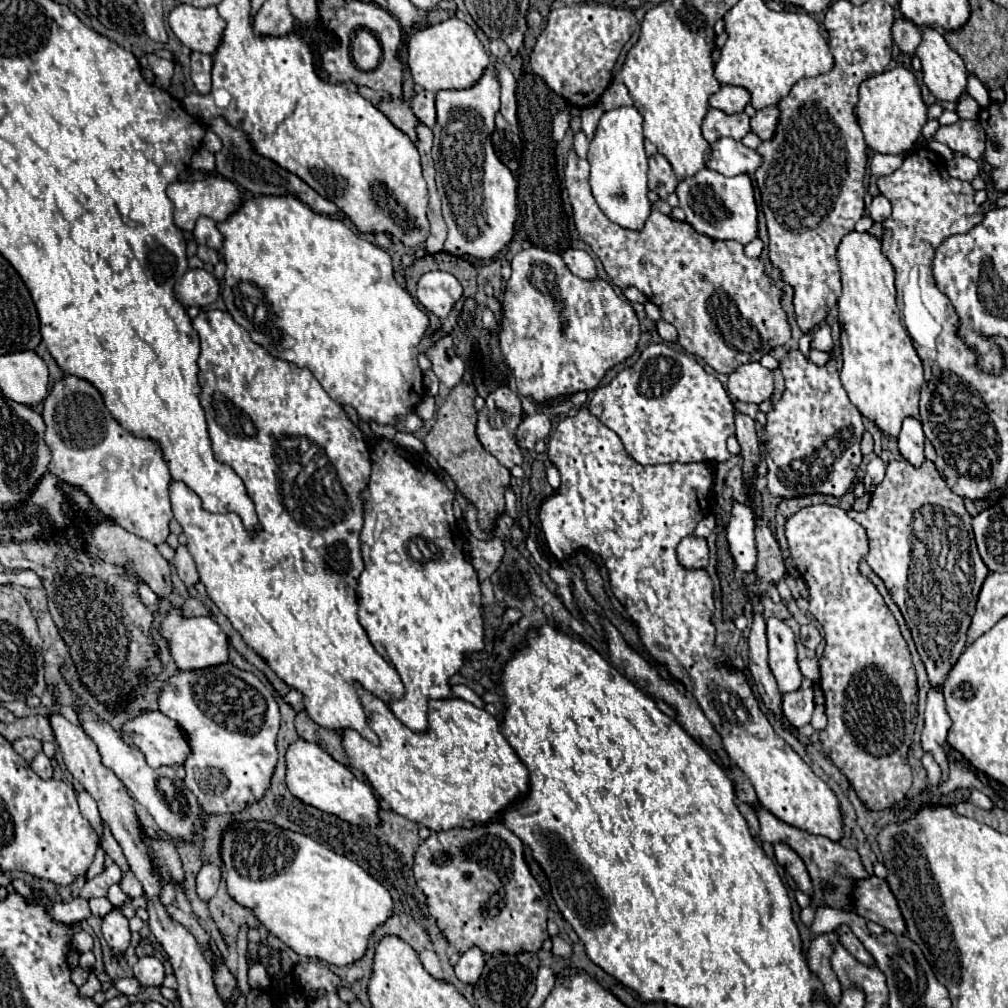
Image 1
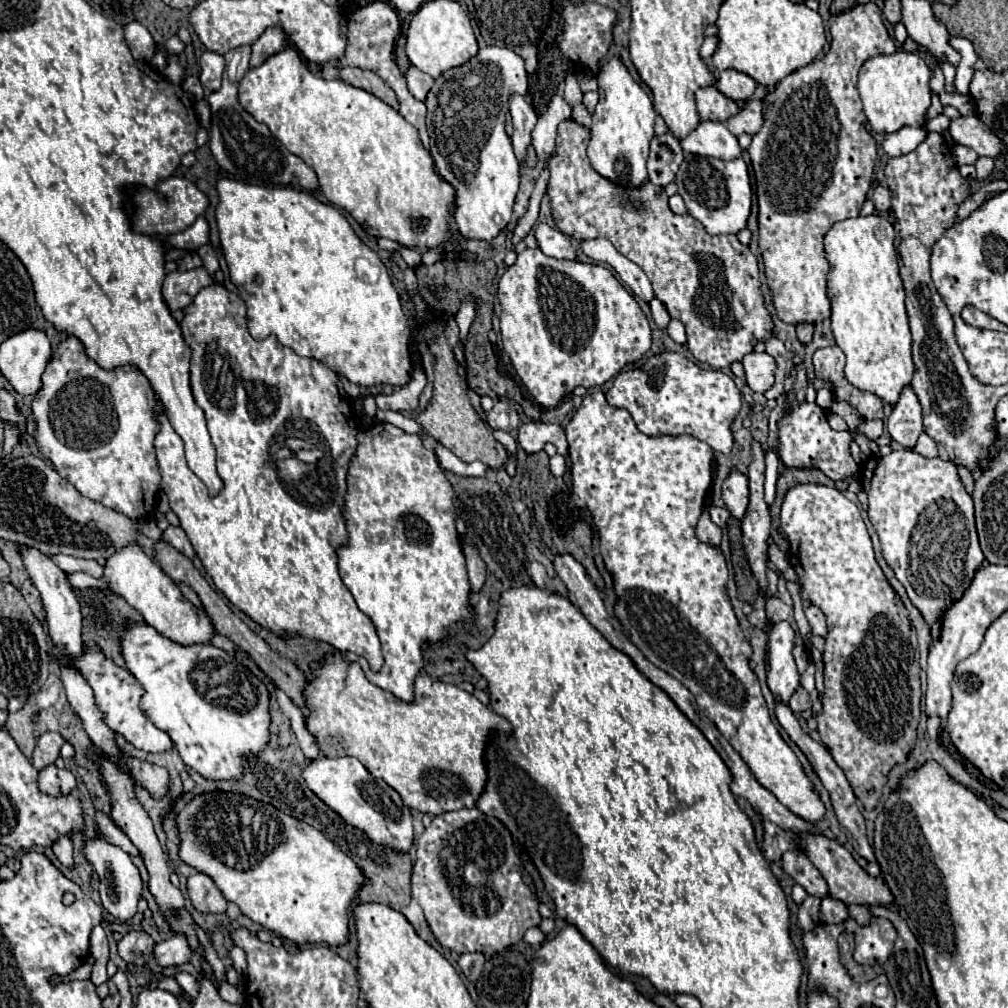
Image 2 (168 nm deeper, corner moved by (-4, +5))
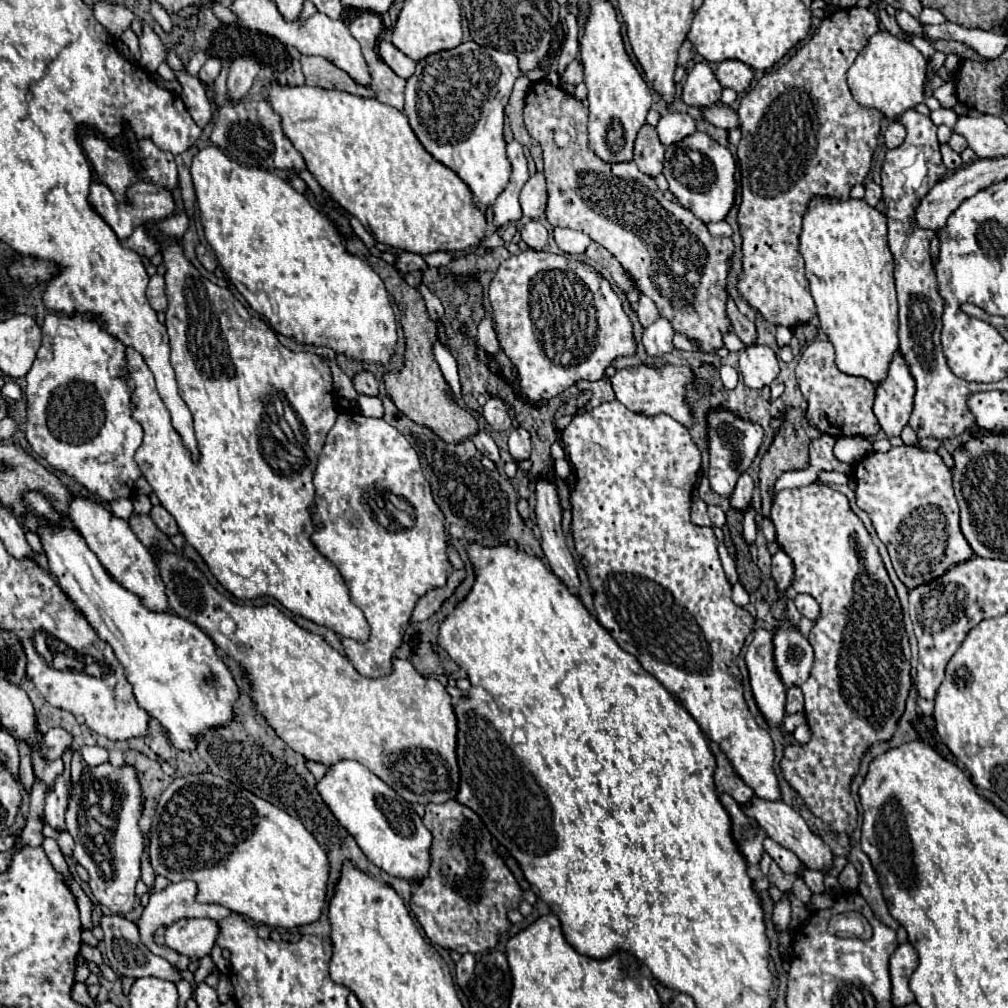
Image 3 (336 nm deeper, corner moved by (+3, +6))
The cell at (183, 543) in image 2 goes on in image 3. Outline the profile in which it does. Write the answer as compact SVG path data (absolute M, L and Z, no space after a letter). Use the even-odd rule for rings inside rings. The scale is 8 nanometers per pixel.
M158 505L158 507L152 507L152 511L150 511L150 517L152 517L152 521L156 523L156 527L162 531L162 533L166 533L168 537L172 537L172 535L178 535L178 527L176 527L176 521L174 521L174 517L162 507L162 505Z

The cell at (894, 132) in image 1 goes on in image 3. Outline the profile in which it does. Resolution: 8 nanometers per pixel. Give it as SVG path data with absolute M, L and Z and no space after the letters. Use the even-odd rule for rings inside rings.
M878 31L860 51L848 71L848 87L856 103L866 109L876 109L892 121L898 119L904 111L914 109L918 103L924 101L924 81L926 61L922 53L912 43L900 41L888 31Z

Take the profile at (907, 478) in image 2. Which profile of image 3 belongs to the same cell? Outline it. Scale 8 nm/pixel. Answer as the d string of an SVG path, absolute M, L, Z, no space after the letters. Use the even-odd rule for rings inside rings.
M906 445L892 447L888 453L872 451L854 465L854 479L856 505L868 513L890 553L896 575L908 589L942 577L950 567L974 555L960 529L952 471L936 451L920 451Z

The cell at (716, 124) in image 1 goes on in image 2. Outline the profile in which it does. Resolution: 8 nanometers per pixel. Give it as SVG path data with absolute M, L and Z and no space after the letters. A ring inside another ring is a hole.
M705 86L695 92L695 102L697 102L697 112L701 120L717 120L717 122L727 122L733 114L739 112L739 106L723 96L715 86Z

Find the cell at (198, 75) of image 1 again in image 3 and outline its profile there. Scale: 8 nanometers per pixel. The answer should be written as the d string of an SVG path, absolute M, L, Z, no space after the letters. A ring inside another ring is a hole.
M208 57L206 59L206 63L202 65L202 69L200 69L200 73L198 73L198 77L200 77L200 81L204 81L206 85L212 85L212 81L218 77L218 73L220 73L220 59L216 59L216 57Z

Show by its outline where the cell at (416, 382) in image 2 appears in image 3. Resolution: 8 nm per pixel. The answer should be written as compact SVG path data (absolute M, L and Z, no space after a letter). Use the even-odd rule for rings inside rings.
M362 371L362 373L358 373L352 381L354 381L354 387L356 387L356 391L358 391L360 395L368 395L368 397L378 397L378 395L380 395L378 383L376 383L376 379L374 379L372 373Z

